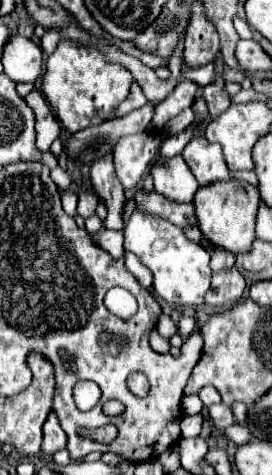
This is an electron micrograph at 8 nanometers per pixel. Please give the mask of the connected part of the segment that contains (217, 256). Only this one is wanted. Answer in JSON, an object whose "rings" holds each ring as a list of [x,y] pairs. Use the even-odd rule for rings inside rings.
{"rings":[[[212,249],[210,255],[212,255],[210,267],[212,267],[214,273],[218,273],[218,271],[230,271],[234,267],[234,259],[236,259],[234,253],[228,253],[224,249]]]}

